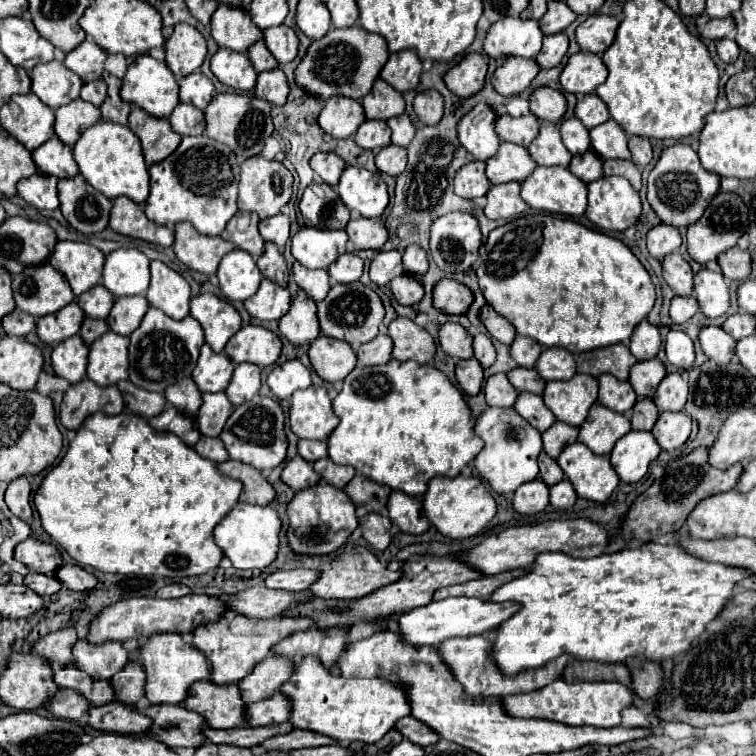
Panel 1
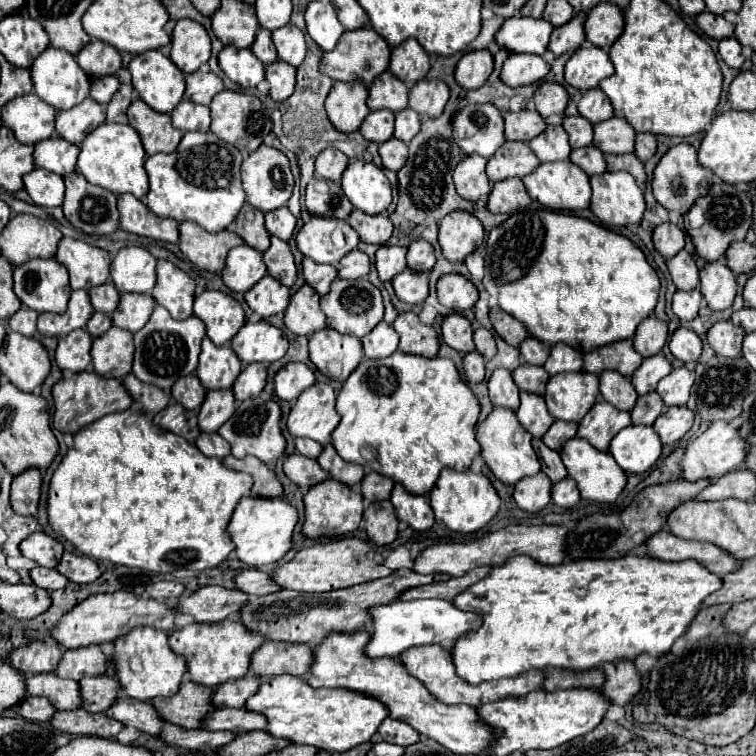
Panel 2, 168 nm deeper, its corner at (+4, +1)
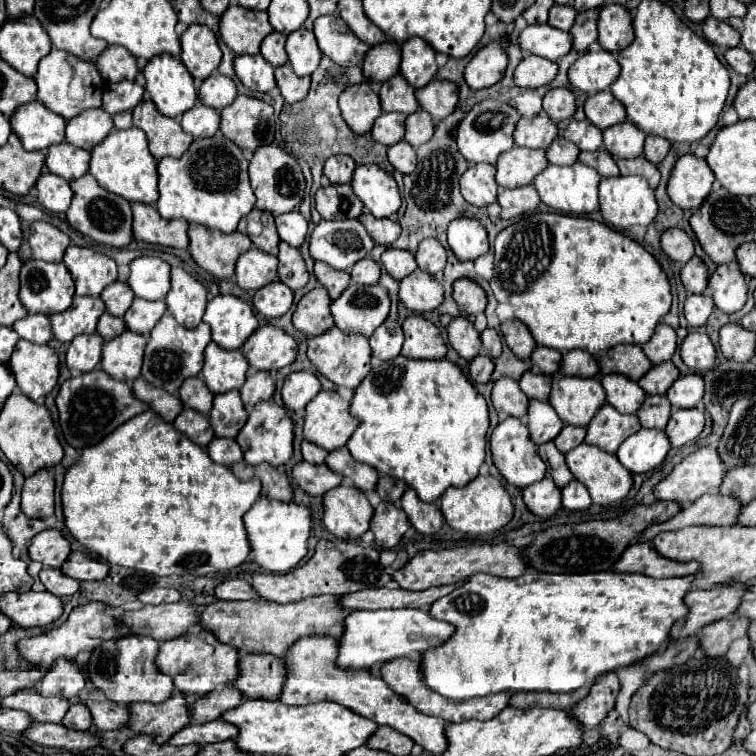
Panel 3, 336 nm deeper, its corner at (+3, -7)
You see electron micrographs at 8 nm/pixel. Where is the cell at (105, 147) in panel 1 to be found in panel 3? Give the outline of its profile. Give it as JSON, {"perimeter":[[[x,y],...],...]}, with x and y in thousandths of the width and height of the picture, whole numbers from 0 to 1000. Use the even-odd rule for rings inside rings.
{"perimeter":[[[184,168],[173,171],[149,171],[136,189],[131,189],[120,200],[120,221],[118,229],[126,231],[131,245],[142,247],[142,253],[163,258],[168,266],[187,266],[187,269],[205,269],[210,263],[208,253],[208,213],[197,200],[194,181]]]}

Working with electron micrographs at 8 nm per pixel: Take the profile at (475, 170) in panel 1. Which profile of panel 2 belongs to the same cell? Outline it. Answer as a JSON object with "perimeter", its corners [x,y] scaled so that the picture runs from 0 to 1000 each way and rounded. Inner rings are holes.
{"perimeter":[[[635,205],[614,208],[601,224],[601,245],[608,261],[619,266],[632,266],[648,255],[651,245],[643,234],[643,210]]]}

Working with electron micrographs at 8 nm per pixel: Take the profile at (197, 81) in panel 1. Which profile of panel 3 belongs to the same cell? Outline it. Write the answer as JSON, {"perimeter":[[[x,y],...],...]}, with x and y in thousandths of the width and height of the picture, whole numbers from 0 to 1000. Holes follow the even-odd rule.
{"perimeter":[[[279,99],[263,115],[263,134],[282,144],[295,144],[300,136],[282,136],[282,134],[308,134],[313,128],[313,112],[306,102],[298,99]]]}

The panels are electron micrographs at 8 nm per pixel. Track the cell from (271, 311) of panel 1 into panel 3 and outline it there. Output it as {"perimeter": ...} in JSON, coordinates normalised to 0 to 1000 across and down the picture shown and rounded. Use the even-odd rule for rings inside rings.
{"perimeter":[[[361,372],[361,374],[340,382],[335,390],[337,409],[351,419],[377,417],[385,409],[385,401],[388,401],[388,385],[380,377],[374,377],[372,372]]]}

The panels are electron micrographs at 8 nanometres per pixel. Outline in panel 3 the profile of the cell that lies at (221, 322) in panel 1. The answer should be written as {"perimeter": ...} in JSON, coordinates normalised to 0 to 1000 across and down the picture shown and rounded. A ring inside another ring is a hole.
{"perimeter":[[[287,390],[276,398],[271,427],[279,430],[282,451],[292,459],[316,462],[327,446],[343,433],[329,401],[311,390]]]}

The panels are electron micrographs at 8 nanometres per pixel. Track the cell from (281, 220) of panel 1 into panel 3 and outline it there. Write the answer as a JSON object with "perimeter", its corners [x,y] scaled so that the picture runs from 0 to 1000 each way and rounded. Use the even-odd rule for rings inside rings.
{"perimeter":[[[382,279],[382,282],[366,284],[364,295],[366,295],[366,308],[377,321],[382,321],[388,327],[398,327],[398,321],[406,313],[409,295],[396,279]]]}

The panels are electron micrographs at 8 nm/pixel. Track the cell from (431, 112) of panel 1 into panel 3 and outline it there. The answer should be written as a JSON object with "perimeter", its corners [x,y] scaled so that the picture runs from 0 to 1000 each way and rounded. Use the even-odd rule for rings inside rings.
{"perimeter":[[[573,104],[570,112],[552,118],[552,131],[557,144],[562,144],[573,160],[581,160],[602,147],[607,134],[607,115],[597,107]]]}

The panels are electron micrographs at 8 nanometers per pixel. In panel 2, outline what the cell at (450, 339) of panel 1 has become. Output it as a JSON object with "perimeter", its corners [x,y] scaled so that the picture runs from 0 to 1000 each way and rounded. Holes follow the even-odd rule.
{"perimeter":[[[598,414],[598,417],[593,417],[587,422],[587,427],[585,427],[585,448],[587,448],[590,456],[595,456],[598,462],[603,462],[608,467],[627,464],[622,425],[608,414]]]}

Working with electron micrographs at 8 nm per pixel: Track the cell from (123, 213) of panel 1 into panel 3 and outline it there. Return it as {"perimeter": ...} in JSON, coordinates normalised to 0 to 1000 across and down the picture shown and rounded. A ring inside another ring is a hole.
{"perimeter":[[[176,269],[176,308],[181,319],[247,329],[250,295],[245,290],[216,290],[202,271]]]}

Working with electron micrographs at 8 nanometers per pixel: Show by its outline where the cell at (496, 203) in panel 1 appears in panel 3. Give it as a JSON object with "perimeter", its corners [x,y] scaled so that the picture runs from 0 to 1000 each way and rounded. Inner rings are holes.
{"perimeter":[[[694,245],[694,247],[684,247],[684,250],[663,247],[657,266],[665,274],[663,290],[679,290],[679,287],[687,287],[694,282],[705,282],[713,271],[713,258],[705,245]]]}

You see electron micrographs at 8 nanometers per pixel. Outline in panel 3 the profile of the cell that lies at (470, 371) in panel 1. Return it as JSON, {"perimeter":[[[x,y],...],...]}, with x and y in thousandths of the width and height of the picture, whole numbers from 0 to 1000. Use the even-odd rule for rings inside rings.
{"perimeter":[[[634,467],[626,478],[623,478],[623,485],[620,485],[620,496],[628,507],[644,507],[649,493],[655,488],[655,480],[652,475],[644,470],[644,467]]]}

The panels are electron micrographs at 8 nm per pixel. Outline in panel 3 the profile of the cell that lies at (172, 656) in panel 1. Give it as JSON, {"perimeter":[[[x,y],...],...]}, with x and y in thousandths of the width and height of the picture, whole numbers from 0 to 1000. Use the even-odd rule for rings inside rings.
{"perimeter":[[[168,840],[163,845],[144,845],[120,861],[120,872],[115,877],[118,901],[139,917],[139,922],[160,933],[179,929],[213,930],[226,922],[229,898],[210,890],[205,882],[208,848],[194,840]]]}

